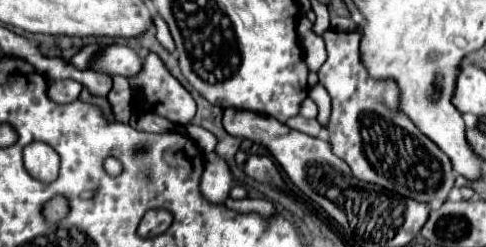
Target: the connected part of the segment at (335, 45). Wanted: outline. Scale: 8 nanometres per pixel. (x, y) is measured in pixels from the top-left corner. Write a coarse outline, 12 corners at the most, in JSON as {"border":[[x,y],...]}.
{"border":[[360,32],[322,34],[330,144],[352,174],[446,200],[448,156],[360,64]]}

